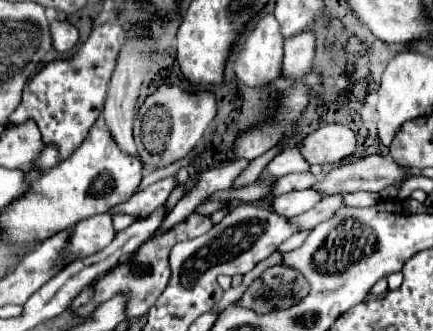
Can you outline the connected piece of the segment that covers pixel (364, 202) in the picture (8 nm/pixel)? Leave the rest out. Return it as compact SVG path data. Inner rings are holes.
M359 191L343 195L344 204L355 208L370 207L380 200L378 193Z

